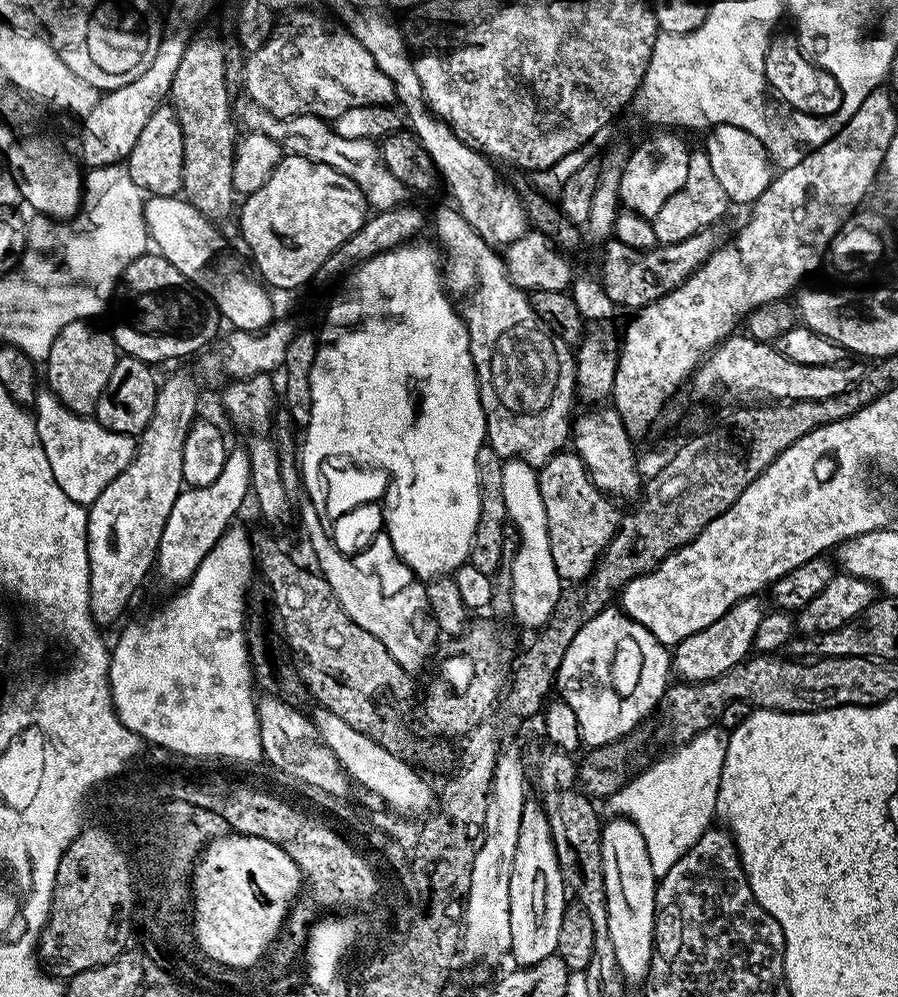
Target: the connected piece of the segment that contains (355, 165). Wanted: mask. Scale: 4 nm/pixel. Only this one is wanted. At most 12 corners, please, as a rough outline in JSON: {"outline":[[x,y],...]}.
{"outline":[[255,106],[245,129],[346,174],[369,209],[405,203],[377,141],[342,138],[319,116]]}

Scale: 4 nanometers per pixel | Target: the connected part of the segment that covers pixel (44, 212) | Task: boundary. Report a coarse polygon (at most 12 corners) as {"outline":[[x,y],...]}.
{"outline":[[62,141],[8,148],[21,198],[53,222],[82,203],[82,164]]}

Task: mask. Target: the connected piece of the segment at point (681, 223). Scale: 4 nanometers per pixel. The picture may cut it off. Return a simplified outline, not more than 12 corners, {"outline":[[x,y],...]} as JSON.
{"outline":[[689,151],[686,182],[650,218],[657,245],[723,221],[728,195],[707,151]]}

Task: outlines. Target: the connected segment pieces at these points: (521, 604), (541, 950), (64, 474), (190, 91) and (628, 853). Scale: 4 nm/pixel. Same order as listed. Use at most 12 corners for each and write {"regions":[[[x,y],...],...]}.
{"regions":[[[537,469],[498,473],[520,545],[511,553],[511,615],[538,630],[562,581],[550,555]],[[526,818],[510,874],[510,956],[556,956],[566,889],[550,822]],[[40,390],[34,419],[58,486],[90,506],[138,444]],[[197,34],[170,107],[182,196],[221,222],[238,200],[221,37]],[[633,820],[600,830],[610,942],[648,979],[658,878]]]}

